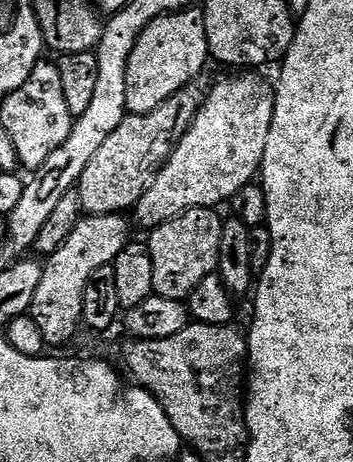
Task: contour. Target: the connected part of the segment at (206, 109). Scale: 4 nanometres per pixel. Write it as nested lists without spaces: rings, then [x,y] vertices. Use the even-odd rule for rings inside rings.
[[[240,72],[237,78],[224,78],[216,87],[211,91],[207,91],[204,103],[201,104],[199,112],[196,114],[196,118],[188,126],[188,131],[180,137],[177,141],[174,152],[168,157],[168,163],[163,166],[156,173],[156,178],[148,186],[148,190],[138,201],[134,207],[134,215],[136,214],[136,222],[140,226],[148,226],[147,228],[155,228],[160,226],[163,222],[169,222],[174,220],[182,212],[187,210],[193,210],[194,208],[202,208],[207,206],[209,208],[220,208],[220,205],[231,203],[232,198],[237,194],[242,188],[253,185],[254,179],[252,178],[261,173],[262,167],[264,165],[264,157],[266,156],[266,139],[270,136],[270,124],[274,120],[274,108],[276,107],[276,92],[273,83],[267,82],[264,78],[259,78],[259,73],[256,72]]]

